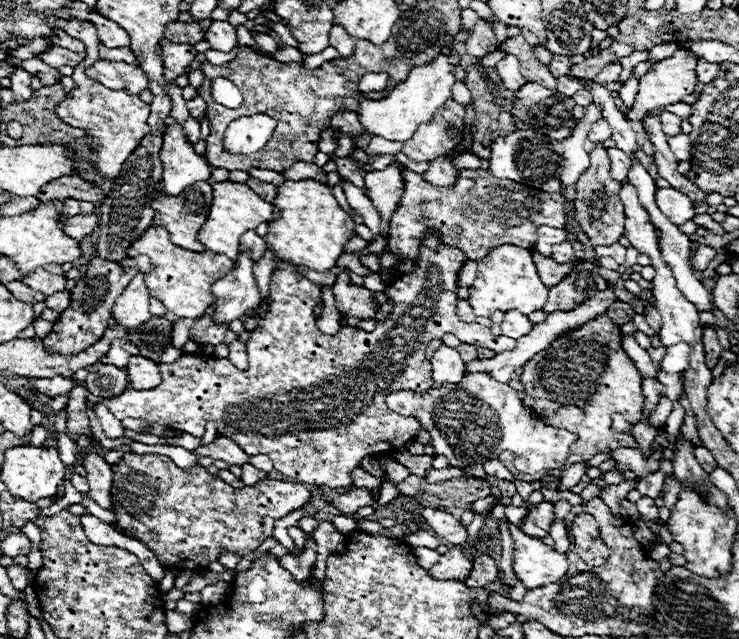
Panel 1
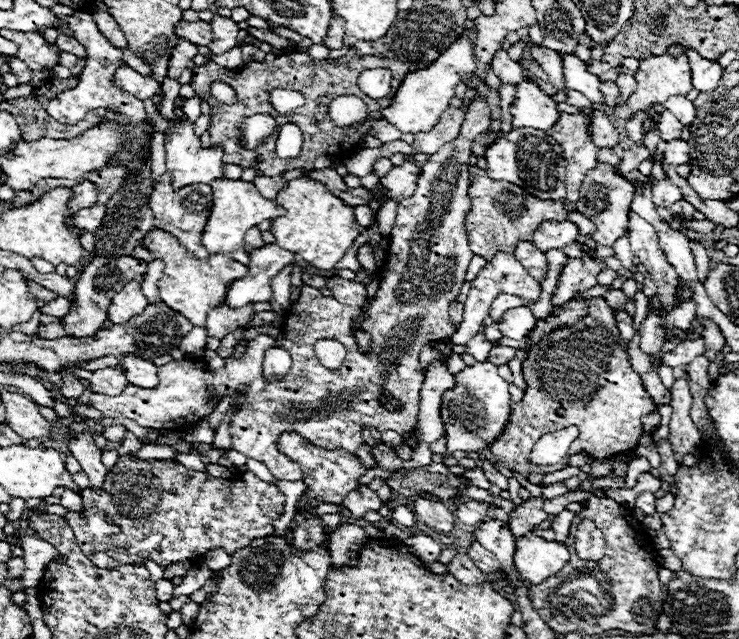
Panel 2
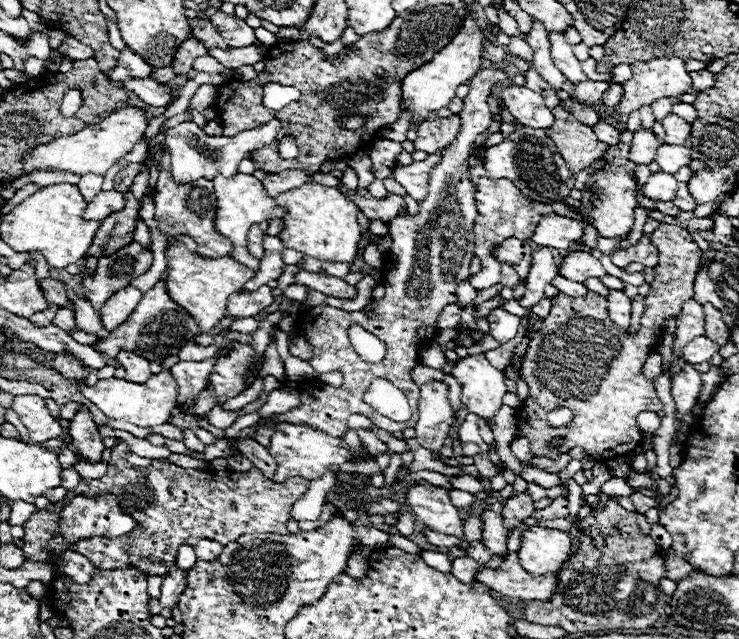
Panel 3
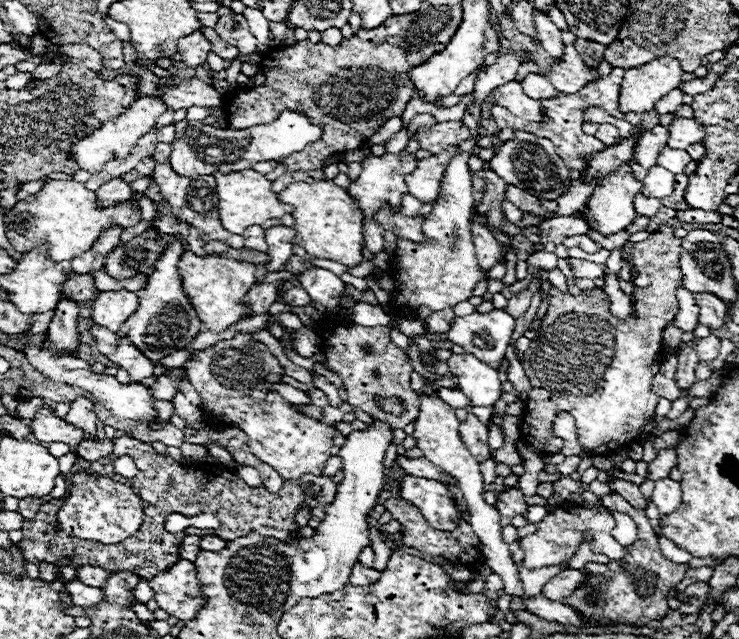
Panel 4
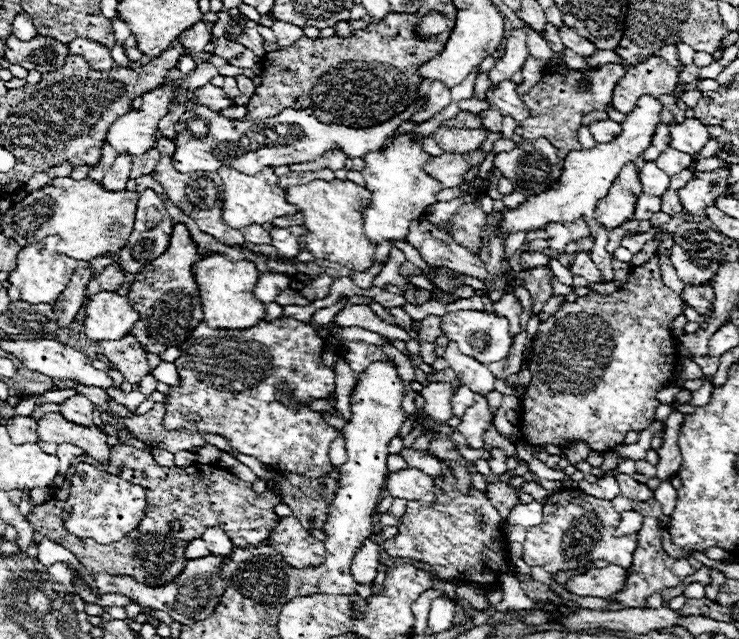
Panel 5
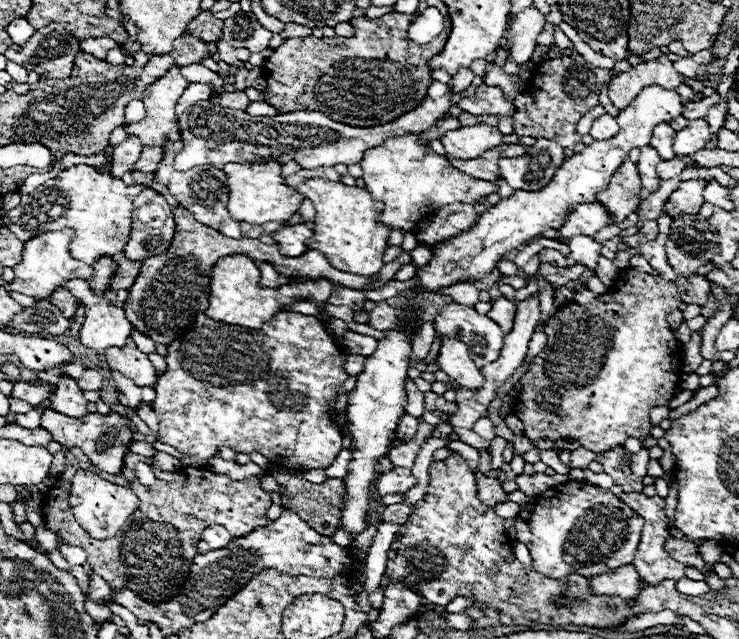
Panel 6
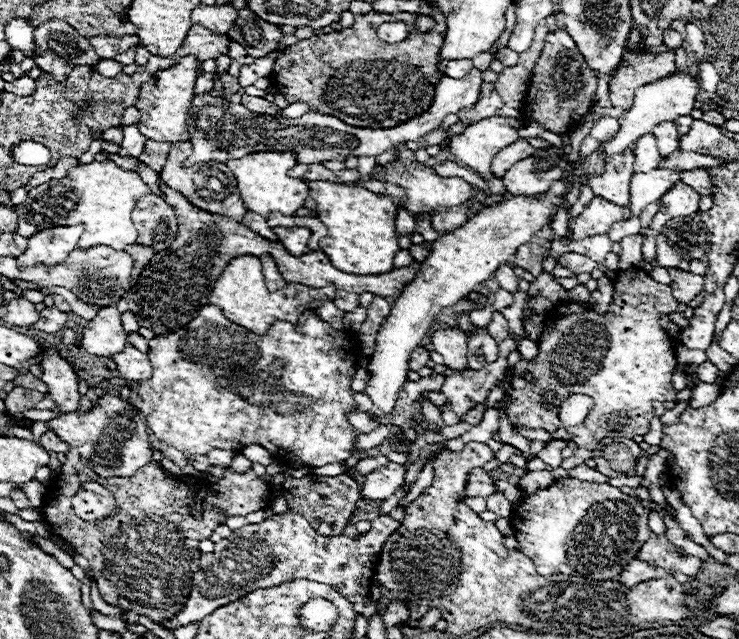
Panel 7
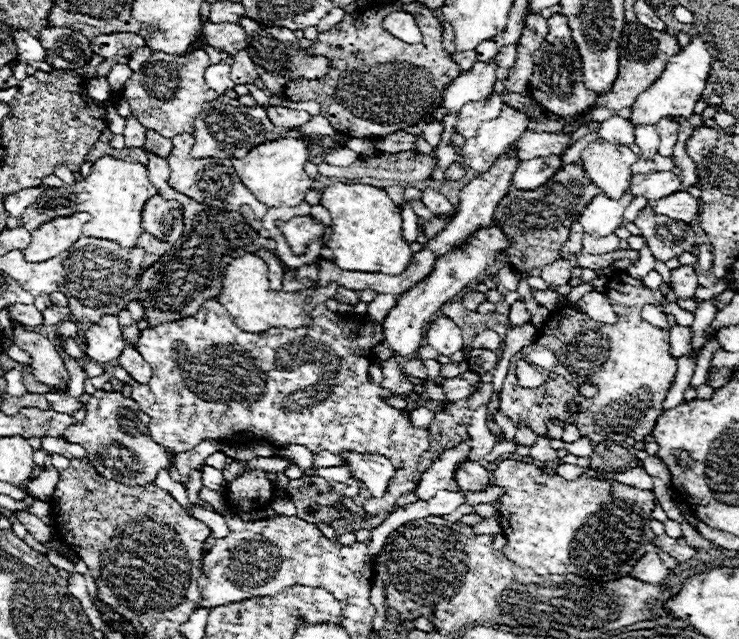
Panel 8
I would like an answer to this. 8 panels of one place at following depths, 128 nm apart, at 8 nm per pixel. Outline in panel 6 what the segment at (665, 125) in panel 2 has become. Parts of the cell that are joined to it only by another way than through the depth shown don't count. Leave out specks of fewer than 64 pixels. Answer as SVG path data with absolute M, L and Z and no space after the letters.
M692 120L684 130L676 132L674 138L674 152L678 156L694 154L706 146L710 140L710 126L706 120Z

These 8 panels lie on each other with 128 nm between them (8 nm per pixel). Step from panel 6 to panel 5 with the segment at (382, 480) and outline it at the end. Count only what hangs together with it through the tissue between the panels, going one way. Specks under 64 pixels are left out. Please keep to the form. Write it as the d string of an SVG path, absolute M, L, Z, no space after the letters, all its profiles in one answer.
M406 468L388 474L386 488L394 498L418 500L426 502L426 506L434 504L434 480L416 468Z

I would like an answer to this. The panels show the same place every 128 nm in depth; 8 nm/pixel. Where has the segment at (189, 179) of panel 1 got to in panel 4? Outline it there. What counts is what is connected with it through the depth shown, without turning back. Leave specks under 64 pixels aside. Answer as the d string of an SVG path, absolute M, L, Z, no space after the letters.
M284 112L270 124L258 124L246 130L220 130L214 126L206 126L198 120L182 120L176 122L176 136L172 142L172 156L170 166L180 176L204 176L214 174L216 170L222 174L240 172L252 168L254 162L262 160L278 160L290 156L292 152L302 152L308 142L316 142L322 136L322 130L304 114L298 112Z

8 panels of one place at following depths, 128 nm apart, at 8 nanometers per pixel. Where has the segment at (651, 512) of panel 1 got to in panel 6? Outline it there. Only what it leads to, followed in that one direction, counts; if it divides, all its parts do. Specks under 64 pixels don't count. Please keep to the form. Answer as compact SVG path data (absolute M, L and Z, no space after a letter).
M614 446L602 454L596 454L596 462L600 462L604 466L604 472L610 474L614 478L614 482L618 486L622 486L624 492L642 492L642 484L638 480L634 480L630 462L624 458L624 452L626 450L622 446Z

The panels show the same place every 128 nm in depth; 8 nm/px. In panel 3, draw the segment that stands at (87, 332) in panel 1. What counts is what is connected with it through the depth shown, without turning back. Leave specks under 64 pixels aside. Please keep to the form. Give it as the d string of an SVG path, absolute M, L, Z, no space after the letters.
M130 242L126 250L118 250L110 258L98 258L96 270L82 280L82 292L92 308L100 314L104 302L130 284L130 278L144 274L152 266L152 254L138 242Z

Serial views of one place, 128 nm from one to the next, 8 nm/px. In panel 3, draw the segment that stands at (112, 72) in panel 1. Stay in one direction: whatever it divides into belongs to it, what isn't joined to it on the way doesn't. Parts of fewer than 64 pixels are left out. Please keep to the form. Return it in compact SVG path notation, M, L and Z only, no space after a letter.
M126 78L124 88L150 106L168 106L174 98L174 90L154 78Z

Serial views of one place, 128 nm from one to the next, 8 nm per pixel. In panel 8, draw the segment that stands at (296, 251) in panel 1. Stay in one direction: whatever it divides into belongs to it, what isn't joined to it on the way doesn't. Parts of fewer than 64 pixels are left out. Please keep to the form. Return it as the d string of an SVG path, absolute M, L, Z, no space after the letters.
M342 184L324 186L320 204L332 216L332 236L328 248L334 254L334 264L342 270L358 272L384 272L402 274L412 258L410 246L402 240L400 208L380 188L368 184Z

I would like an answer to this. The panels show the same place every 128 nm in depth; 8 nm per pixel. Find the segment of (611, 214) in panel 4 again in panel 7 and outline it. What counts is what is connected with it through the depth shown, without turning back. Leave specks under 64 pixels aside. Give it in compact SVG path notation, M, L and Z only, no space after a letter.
M624 150L608 160L606 172L600 178L590 178L588 186L592 192L612 204L630 206L630 180L634 174L634 154Z

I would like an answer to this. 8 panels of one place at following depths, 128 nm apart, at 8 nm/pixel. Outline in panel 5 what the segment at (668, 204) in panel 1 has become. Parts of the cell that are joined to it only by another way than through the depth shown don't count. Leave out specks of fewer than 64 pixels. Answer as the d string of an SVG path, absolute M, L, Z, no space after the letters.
M646 162L640 170L642 192L650 196L662 196L670 186L670 176L656 166L656 162Z

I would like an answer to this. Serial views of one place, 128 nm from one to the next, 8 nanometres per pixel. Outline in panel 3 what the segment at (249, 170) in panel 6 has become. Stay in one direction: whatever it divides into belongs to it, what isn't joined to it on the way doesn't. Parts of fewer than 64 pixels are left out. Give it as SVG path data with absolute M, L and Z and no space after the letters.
M218 174L218 178L214 178L214 194L216 194L216 202L218 202L214 228L218 234L226 236L234 244L234 248L228 256L234 258L236 262L242 262L250 270L258 270L260 260L252 258L250 252L246 250L246 232L252 224L260 224L270 218L282 218L286 214L286 210L282 206L278 206L276 200L266 194L262 182L250 174L234 174L232 178L222 178L222 174Z

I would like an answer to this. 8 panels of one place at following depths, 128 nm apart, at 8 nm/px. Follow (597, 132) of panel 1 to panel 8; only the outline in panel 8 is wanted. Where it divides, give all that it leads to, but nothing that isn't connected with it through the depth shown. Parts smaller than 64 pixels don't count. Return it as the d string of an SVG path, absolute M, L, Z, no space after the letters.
M612 116L600 124L598 136L602 140L614 142L614 144L632 144L634 142L634 128L630 126L630 122L626 118Z

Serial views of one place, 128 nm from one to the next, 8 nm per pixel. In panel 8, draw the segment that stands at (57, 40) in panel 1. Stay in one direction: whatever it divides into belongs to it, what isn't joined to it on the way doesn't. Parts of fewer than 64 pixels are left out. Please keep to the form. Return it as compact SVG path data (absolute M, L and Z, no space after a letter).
M102 34L96 36L94 40L90 40L90 46L94 50L94 54L102 56L102 58L114 58L114 56L132 56L138 48L146 46L142 36L138 34Z

